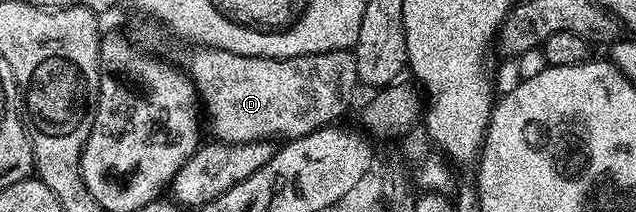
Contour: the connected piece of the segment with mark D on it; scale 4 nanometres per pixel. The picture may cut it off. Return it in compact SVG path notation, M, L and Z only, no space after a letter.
M211 48L197 51L192 58L190 77L196 84L207 115L209 112L212 116L215 137L229 144L268 140L273 137L271 134L281 134L281 139L291 140L339 123L339 118L348 110L348 97L358 87L356 55L348 50L331 50L293 58L251 58Z

